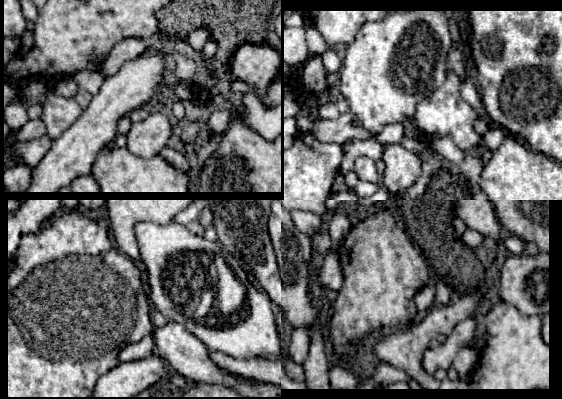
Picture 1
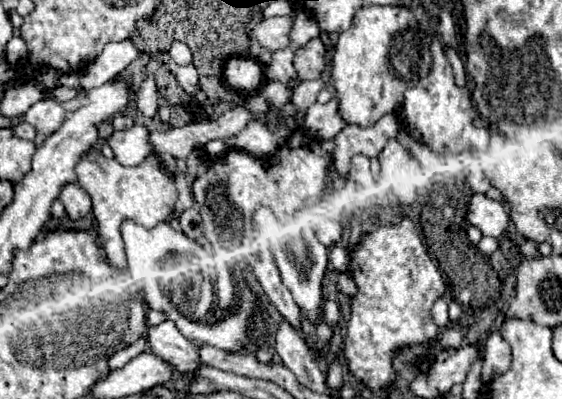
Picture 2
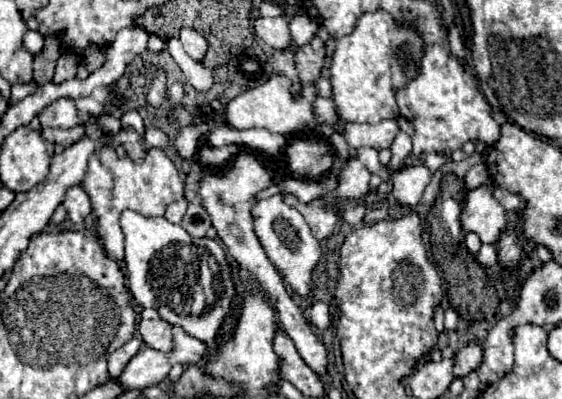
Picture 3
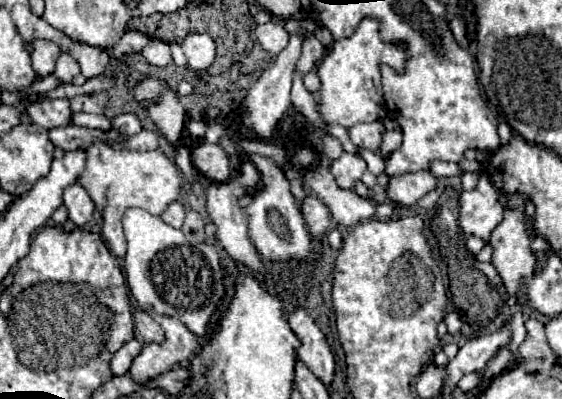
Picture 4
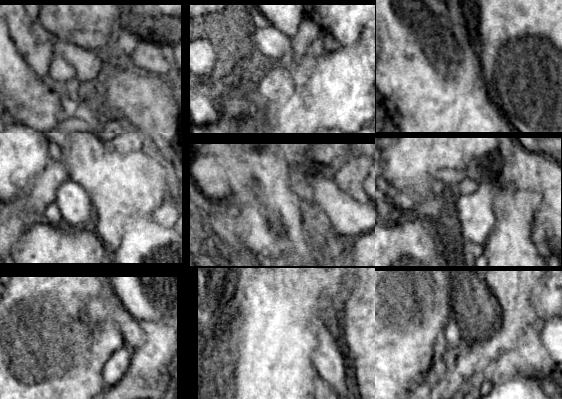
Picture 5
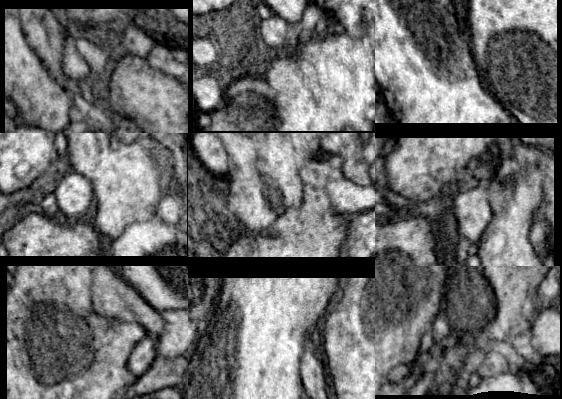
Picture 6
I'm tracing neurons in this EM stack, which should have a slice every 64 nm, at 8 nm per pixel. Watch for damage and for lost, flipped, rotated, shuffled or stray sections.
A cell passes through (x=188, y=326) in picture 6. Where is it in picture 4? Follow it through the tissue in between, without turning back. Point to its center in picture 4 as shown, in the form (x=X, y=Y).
(x=181, y=346)

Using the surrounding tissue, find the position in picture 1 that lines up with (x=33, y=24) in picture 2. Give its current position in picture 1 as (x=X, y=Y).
(x=44, y=15)

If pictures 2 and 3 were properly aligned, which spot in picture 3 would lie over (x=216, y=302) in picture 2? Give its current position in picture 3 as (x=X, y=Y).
(x=208, y=302)

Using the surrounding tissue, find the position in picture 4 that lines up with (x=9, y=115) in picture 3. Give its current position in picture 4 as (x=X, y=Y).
(x=4, y=117)

